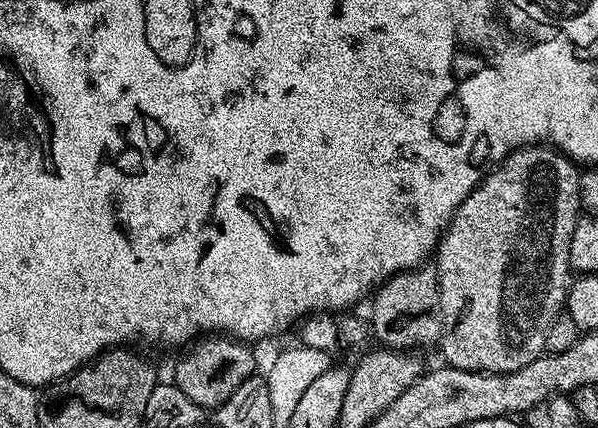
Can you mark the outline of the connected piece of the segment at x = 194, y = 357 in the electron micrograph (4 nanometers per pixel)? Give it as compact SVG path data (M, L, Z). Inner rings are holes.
M209 336L198 341L190 354L185 354L173 370L172 381L187 400L200 406L222 406L239 388L239 384L254 377L257 358L250 347L240 340L230 340L225 336ZM198 345L198 346L197 346ZM197 346L197 347L196 347Z

